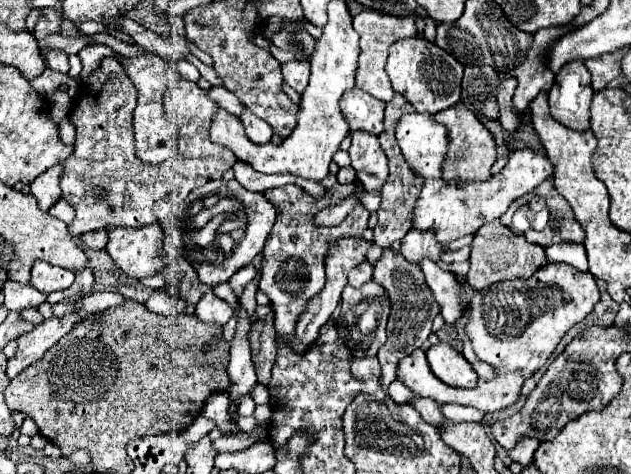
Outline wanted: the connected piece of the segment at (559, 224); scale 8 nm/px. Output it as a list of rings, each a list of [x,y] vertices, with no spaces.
[[[546,179],[540,185],[540,197],[550,201],[550,221],[544,231],[526,231],[524,237],[530,243],[536,243],[540,247],[550,247],[554,243],[582,243],[584,233],[578,221],[574,221],[574,213],[568,205],[568,201],[554,189],[554,181]]]

